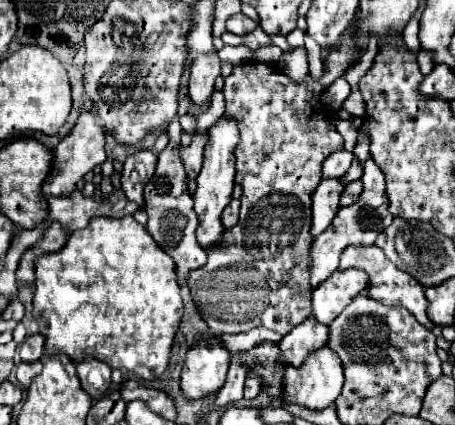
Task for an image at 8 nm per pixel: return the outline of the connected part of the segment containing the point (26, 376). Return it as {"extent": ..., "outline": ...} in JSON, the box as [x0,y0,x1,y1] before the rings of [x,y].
{"extent":[16,360,42,386],"outline":[[[40,360],[34,362],[34,364],[24,364],[24,362],[22,362],[22,364],[16,368],[16,378],[18,378],[20,384],[30,386],[32,378],[38,376],[40,372],[42,372],[42,362],[40,362]]]}

